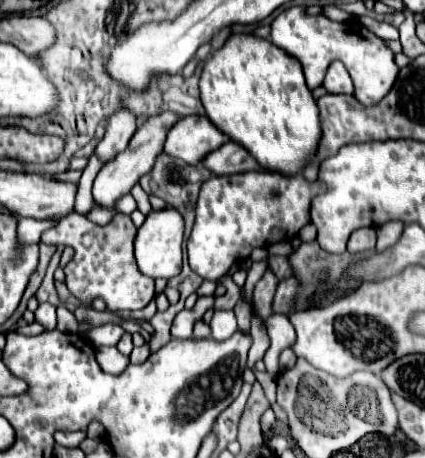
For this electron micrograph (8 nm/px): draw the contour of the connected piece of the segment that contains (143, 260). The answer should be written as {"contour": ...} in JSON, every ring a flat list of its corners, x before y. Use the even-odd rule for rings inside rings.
{"contour":[[168,207,164,211,152,211,138,229,134,241,136,263,140,273,152,279,176,277,182,271,182,237,184,237,184,221,176,209]]}

